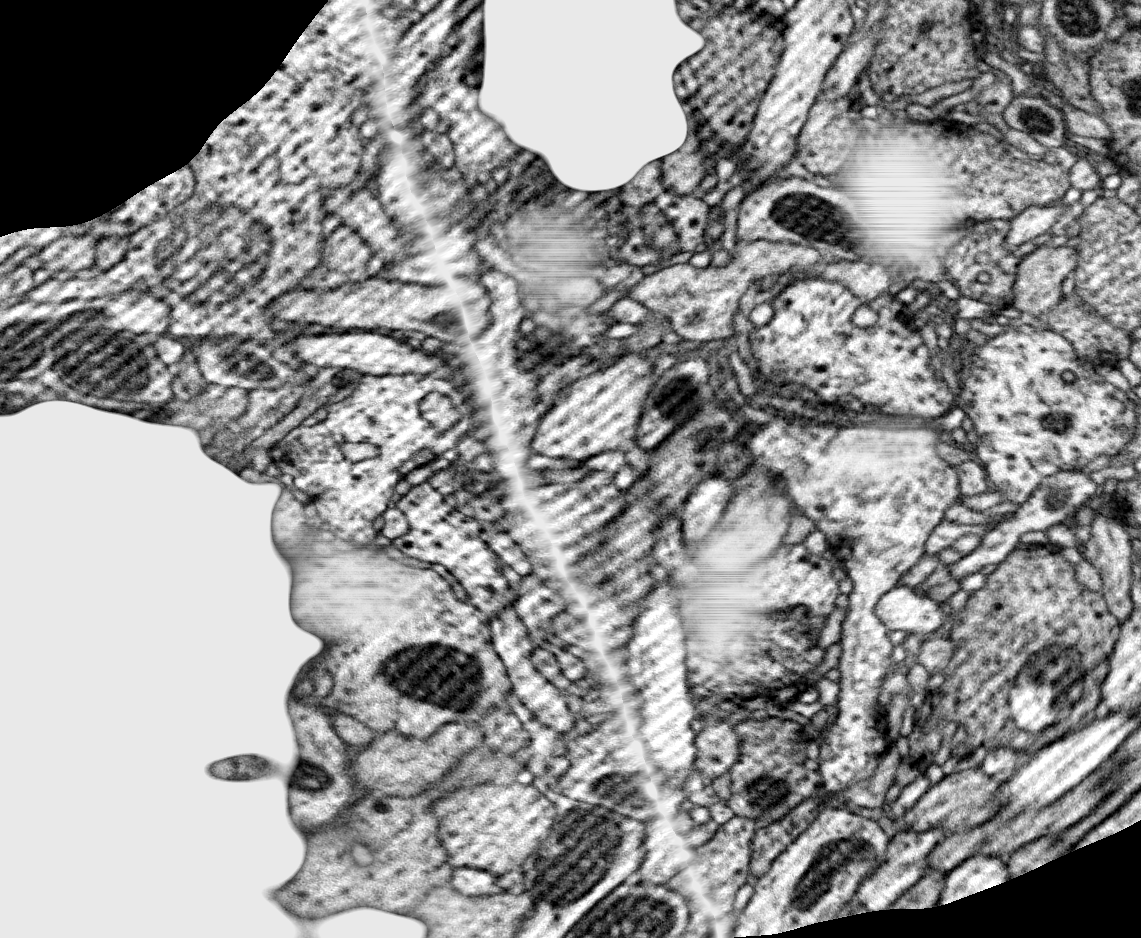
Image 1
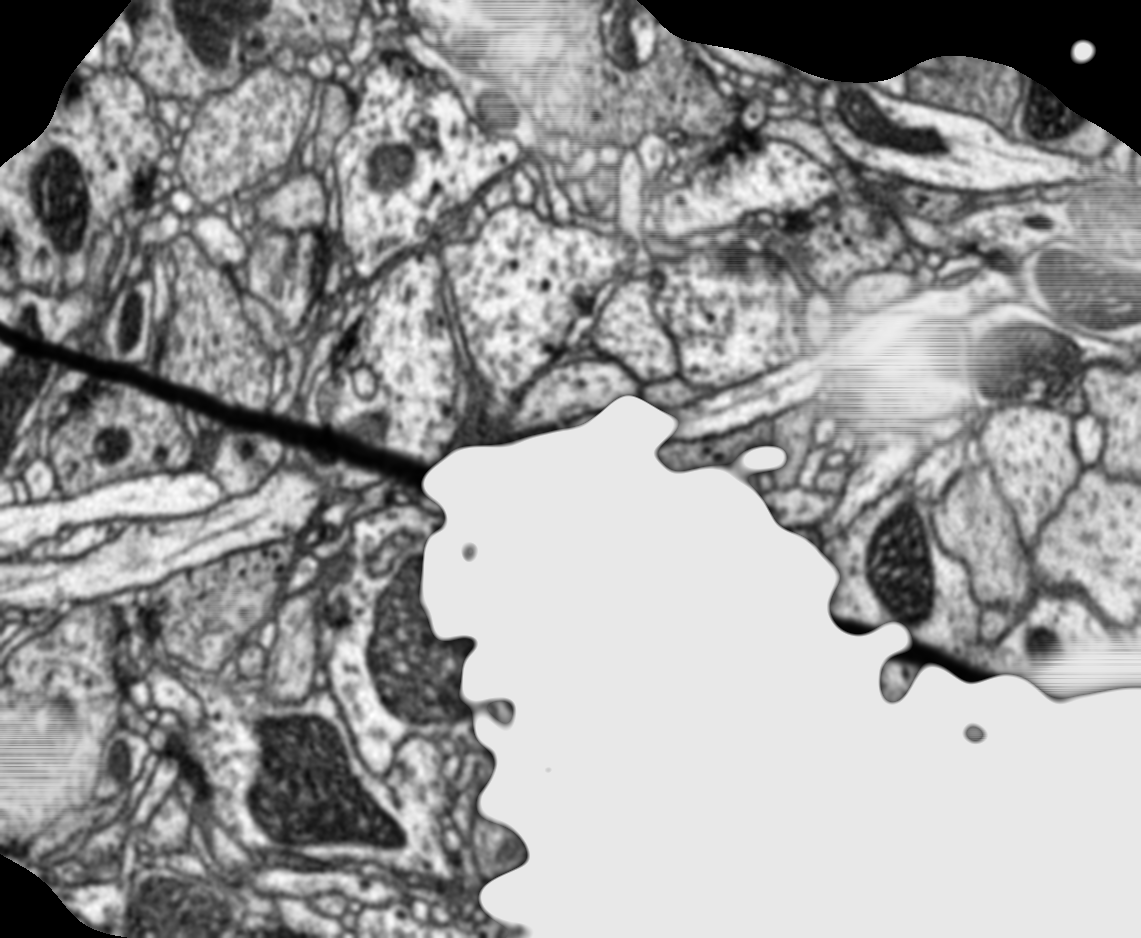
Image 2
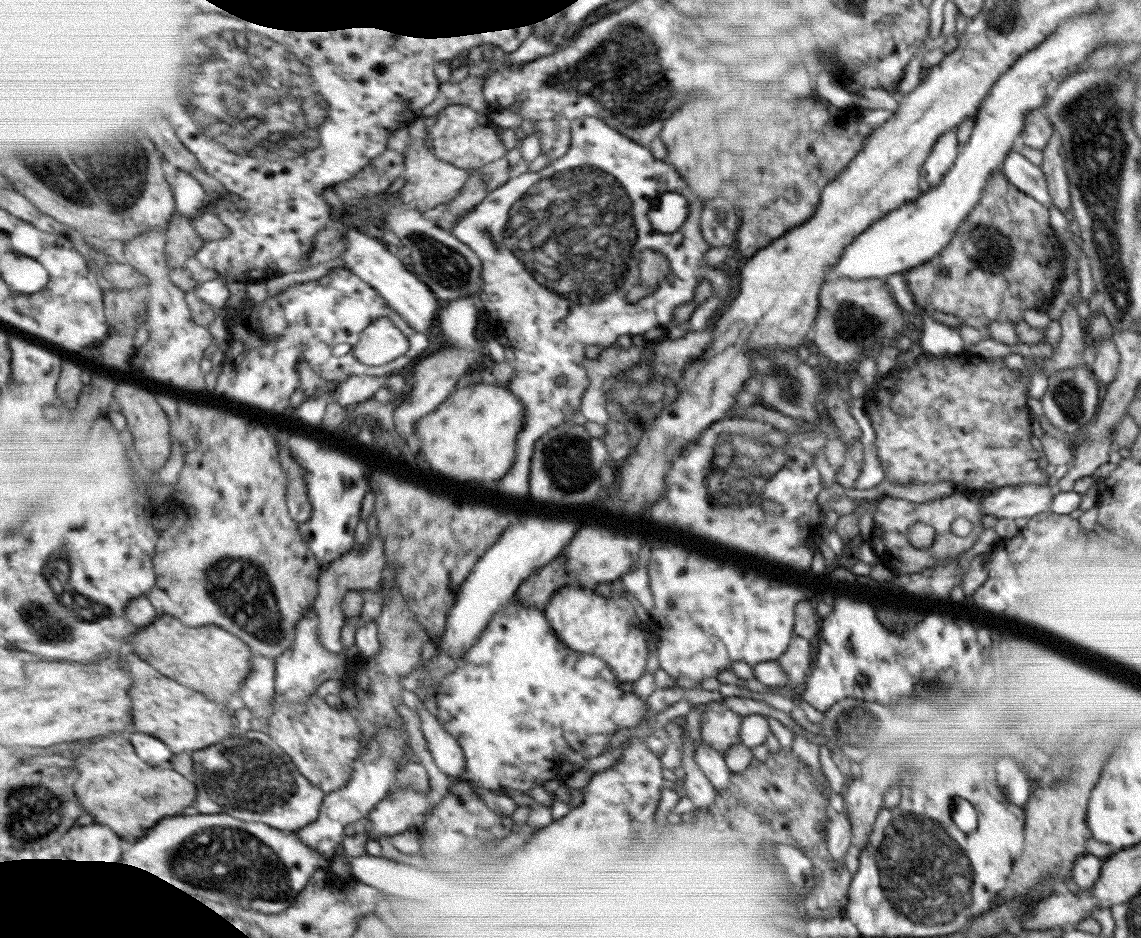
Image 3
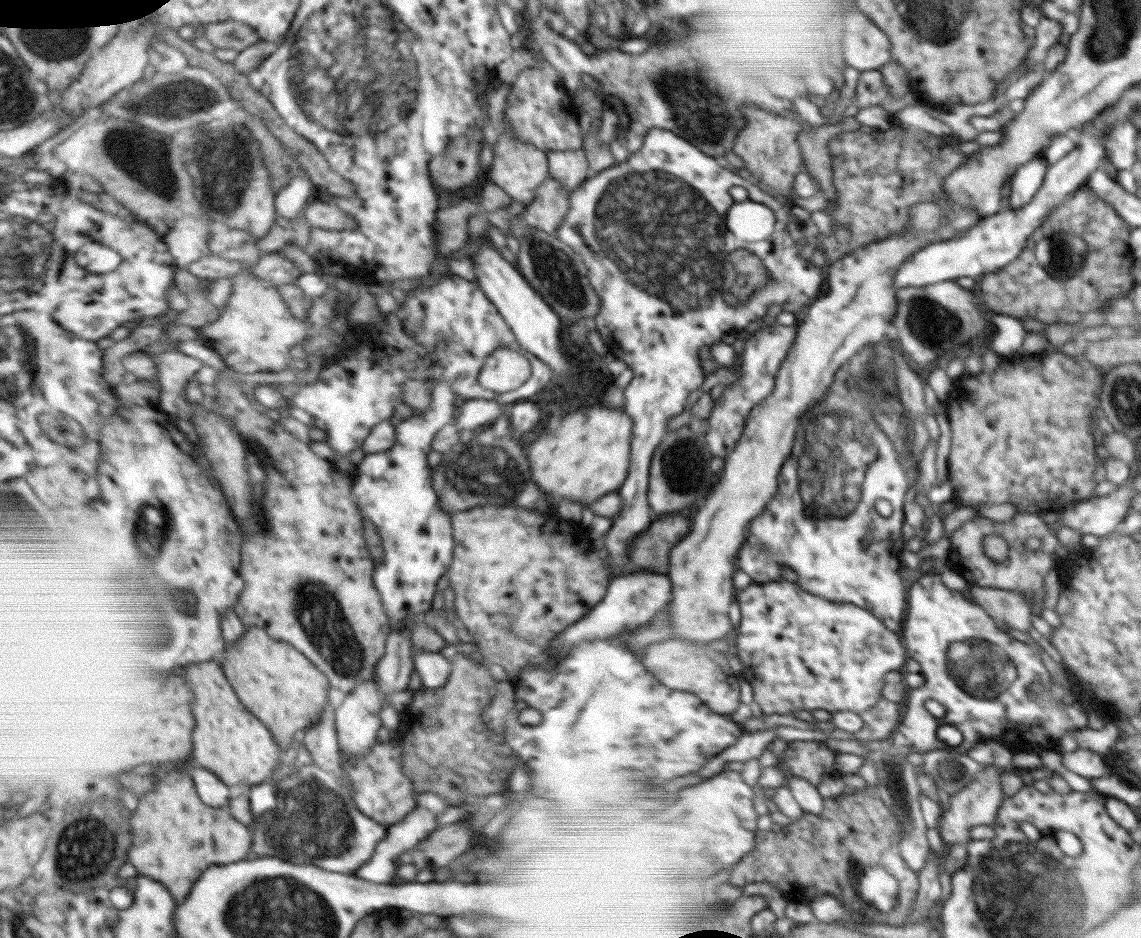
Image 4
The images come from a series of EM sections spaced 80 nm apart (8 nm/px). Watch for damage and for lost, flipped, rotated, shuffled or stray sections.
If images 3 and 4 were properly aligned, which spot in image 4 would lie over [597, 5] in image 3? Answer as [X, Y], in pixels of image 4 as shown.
[661, 18]

